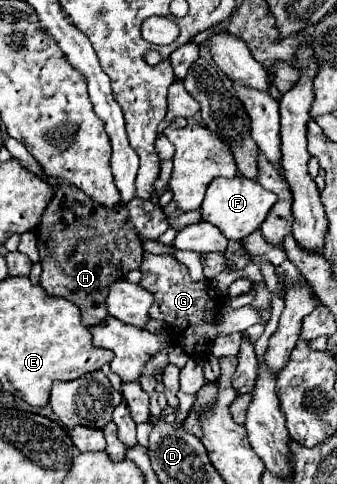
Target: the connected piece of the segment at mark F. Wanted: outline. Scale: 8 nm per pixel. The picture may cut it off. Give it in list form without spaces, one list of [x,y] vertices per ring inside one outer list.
[[[241,175],[231,177],[231,179],[217,177],[207,187],[207,193],[201,205],[201,215],[203,215],[203,221],[217,225],[227,239],[241,241],[259,229],[259,225],[265,221],[267,213],[271,211],[273,203],[277,203],[277,195],[263,189],[261,183],[255,179],[247,179]]]

